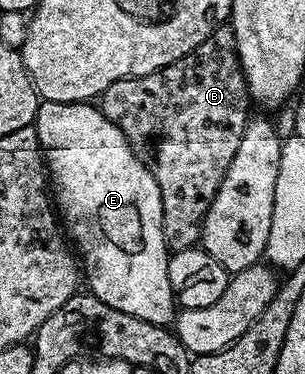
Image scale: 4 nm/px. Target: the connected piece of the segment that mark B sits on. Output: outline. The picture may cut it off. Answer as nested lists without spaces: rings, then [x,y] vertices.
[[[226,24],[217,26],[210,33],[210,38],[204,40],[192,52],[188,52],[188,56],[184,56],[180,60],[176,60],[148,76],[116,80],[100,95],[102,114],[108,116],[108,120],[112,120],[112,124],[116,124],[120,128],[120,132],[124,132],[124,136],[130,142],[130,146],[138,153],[142,163],[150,169],[156,184],[160,188],[162,211],[164,212],[164,236],[166,237],[166,244],[170,247],[171,251],[188,250],[199,245],[202,237],[202,218],[208,212],[208,208],[224,180],[224,172],[228,172],[228,164],[232,164],[232,156],[236,156],[236,148],[240,148],[240,140],[244,136],[248,115],[251,113],[251,111],[249,112],[250,106],[252,107],[252,99],[246,90],[246,77],[242,71],[242,65],[238,63],[238,49],[236,48],[234,32]]]

